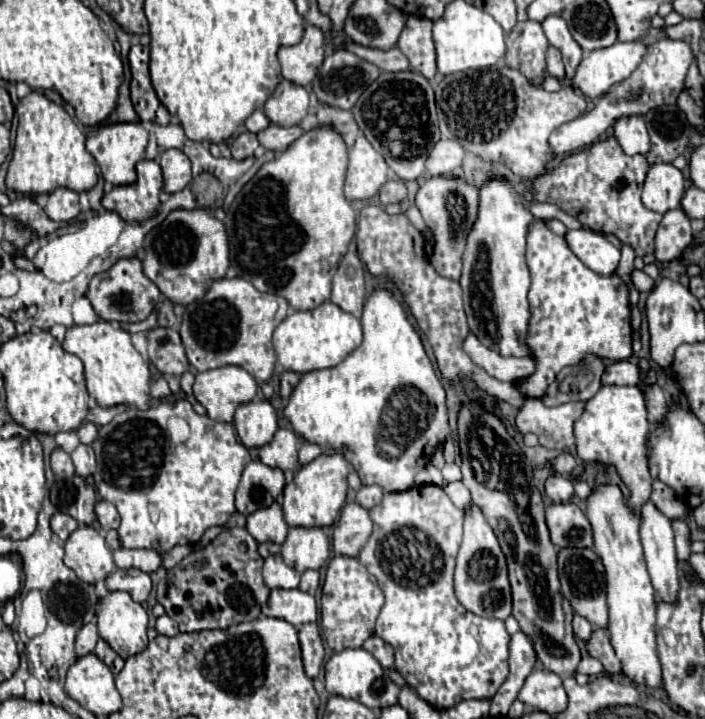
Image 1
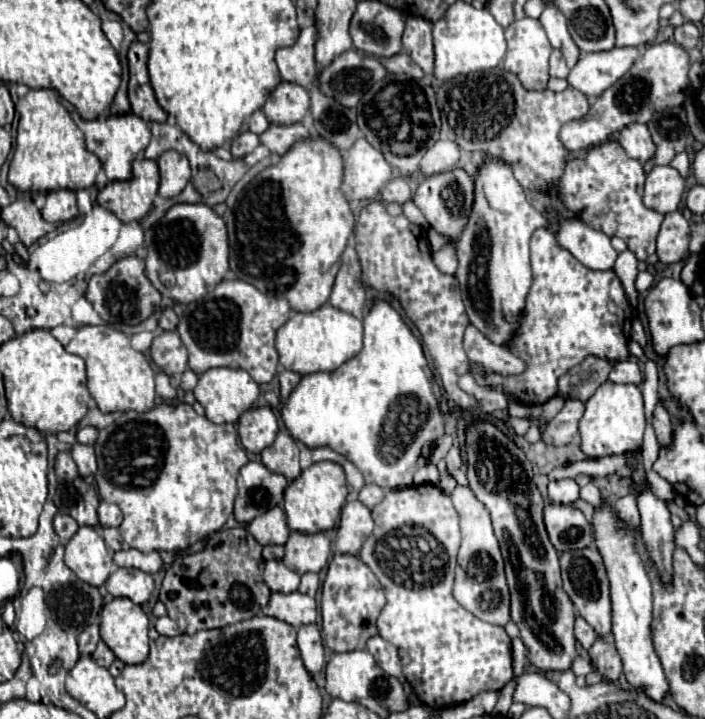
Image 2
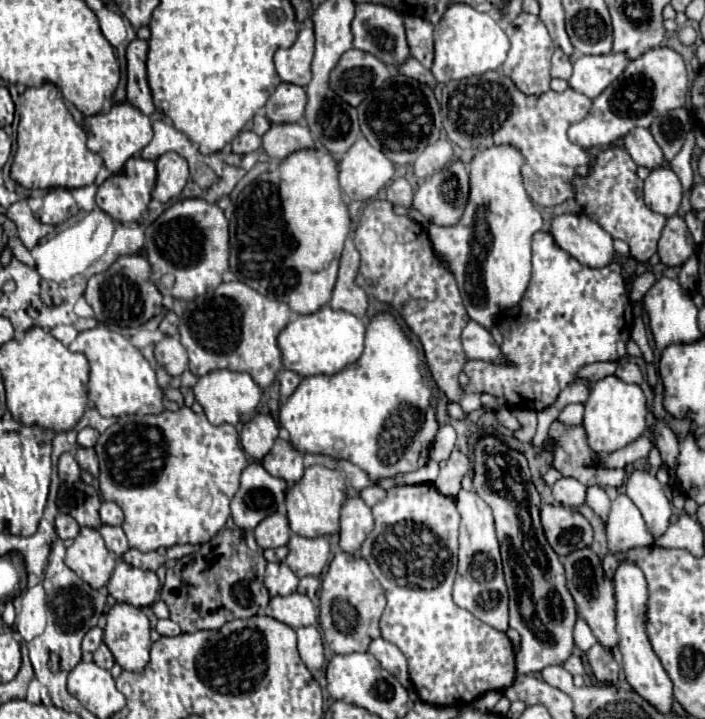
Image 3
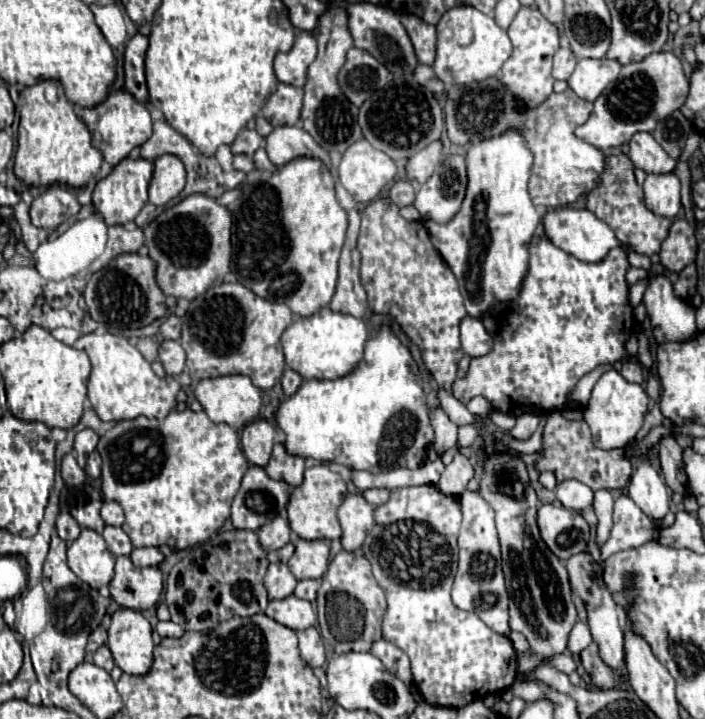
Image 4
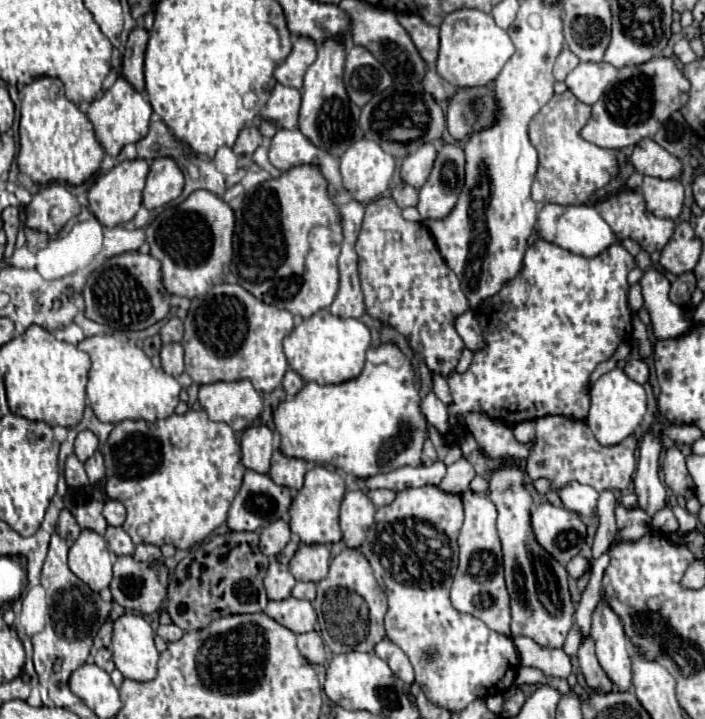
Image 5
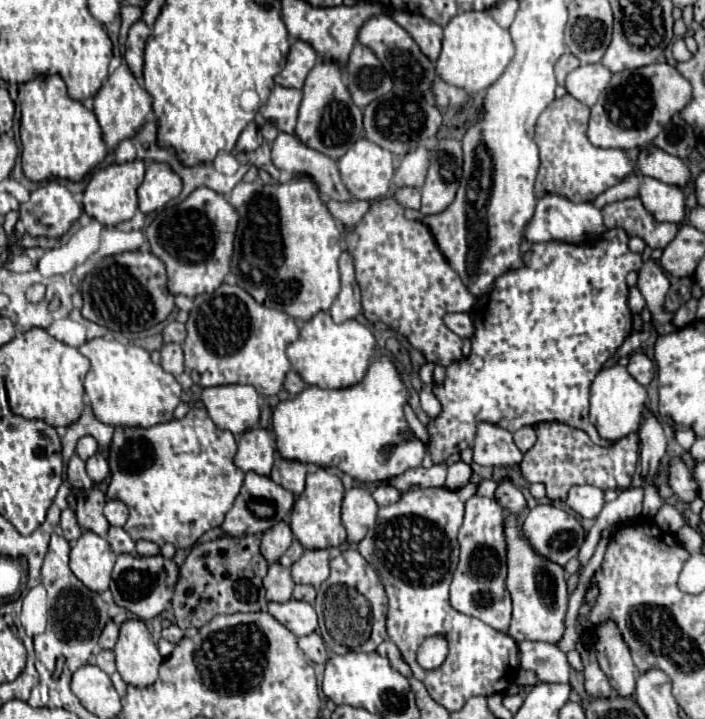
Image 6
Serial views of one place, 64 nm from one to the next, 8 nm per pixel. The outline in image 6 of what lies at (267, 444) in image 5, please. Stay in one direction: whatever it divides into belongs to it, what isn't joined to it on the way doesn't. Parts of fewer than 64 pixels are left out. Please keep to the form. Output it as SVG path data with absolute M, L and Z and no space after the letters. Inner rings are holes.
M264 428L246 430L238 442L238 454L234 464L244 472L258 472L270 476L275 458L275 441Z

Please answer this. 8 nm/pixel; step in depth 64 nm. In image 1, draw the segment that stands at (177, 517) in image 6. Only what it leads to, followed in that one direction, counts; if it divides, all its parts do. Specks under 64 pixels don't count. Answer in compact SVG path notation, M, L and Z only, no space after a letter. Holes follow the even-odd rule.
M176 400L174 404L170 402L160 402L158 406L150 406L146 410L140 410L140 408L134 408L134 406L128 406L128 410L124 410L122 414L118 414L110 424L102 426L98 430L98 438L92 442L92 448L96 452L96 472L94 472L94 482L96 482L96 492L102 500L106 502L112 502L116 508L118 508L118 514L122 518L120 526L118 526L118 534L120 534L120 542L124 548L148 548L148 550L156 550L158 554L164 554L168 550L172 550L176 544L196 544L202 534L212 528L212 526L224 526L226 520L236 512L234 508L234 492L236 492L236 486L240 482L240 476L242 476L242 468L246 468L246 464L252 460L250 458L250 452L248 448L238 440L236 436L236 428L232 422L216 422L216 420L210 420L208 416L200 416L194 412L192 404L188 400ZM172 414L178 414L178 416L184 416L192 428L192 434L190 434L190 440L186 444L180 444L176 446L172 440L168 440L168 432L166 432L166 420L168 416Z

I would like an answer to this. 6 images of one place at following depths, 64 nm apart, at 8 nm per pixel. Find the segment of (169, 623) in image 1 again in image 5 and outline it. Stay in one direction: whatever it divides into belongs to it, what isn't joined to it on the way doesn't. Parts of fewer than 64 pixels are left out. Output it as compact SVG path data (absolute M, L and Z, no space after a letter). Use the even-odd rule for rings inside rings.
M160 624L158 626L158 634L166 640L166 642L172 642L172 640L180 640L184 636L184 630L178 628L176 624Z

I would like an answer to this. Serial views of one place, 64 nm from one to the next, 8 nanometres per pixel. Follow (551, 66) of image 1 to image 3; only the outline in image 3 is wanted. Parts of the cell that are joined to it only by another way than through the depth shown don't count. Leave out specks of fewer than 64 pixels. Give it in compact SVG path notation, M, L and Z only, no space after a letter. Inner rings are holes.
M558 48L552 56L552 78L564 78L568 80L572 74L572 62L568 60L568 56Z

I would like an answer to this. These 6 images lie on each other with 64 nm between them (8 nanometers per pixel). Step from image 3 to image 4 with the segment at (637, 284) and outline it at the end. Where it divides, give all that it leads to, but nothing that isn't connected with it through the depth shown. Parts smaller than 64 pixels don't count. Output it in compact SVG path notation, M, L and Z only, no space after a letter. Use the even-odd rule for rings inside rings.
M644 278L644 280L630 286L630 304L632 306L638 306L642 302L642 294L644 294L646 286L648 286L648 278Z

